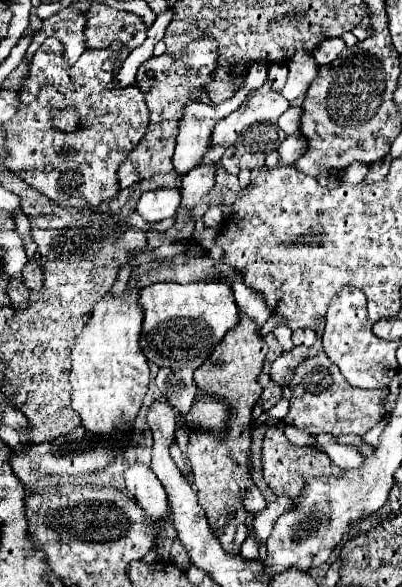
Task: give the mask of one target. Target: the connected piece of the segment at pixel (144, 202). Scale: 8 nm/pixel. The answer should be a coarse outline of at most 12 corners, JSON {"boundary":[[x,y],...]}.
{"boundary":[[179,189],[145,191],[137,213],[147,223],[173,217]]}

